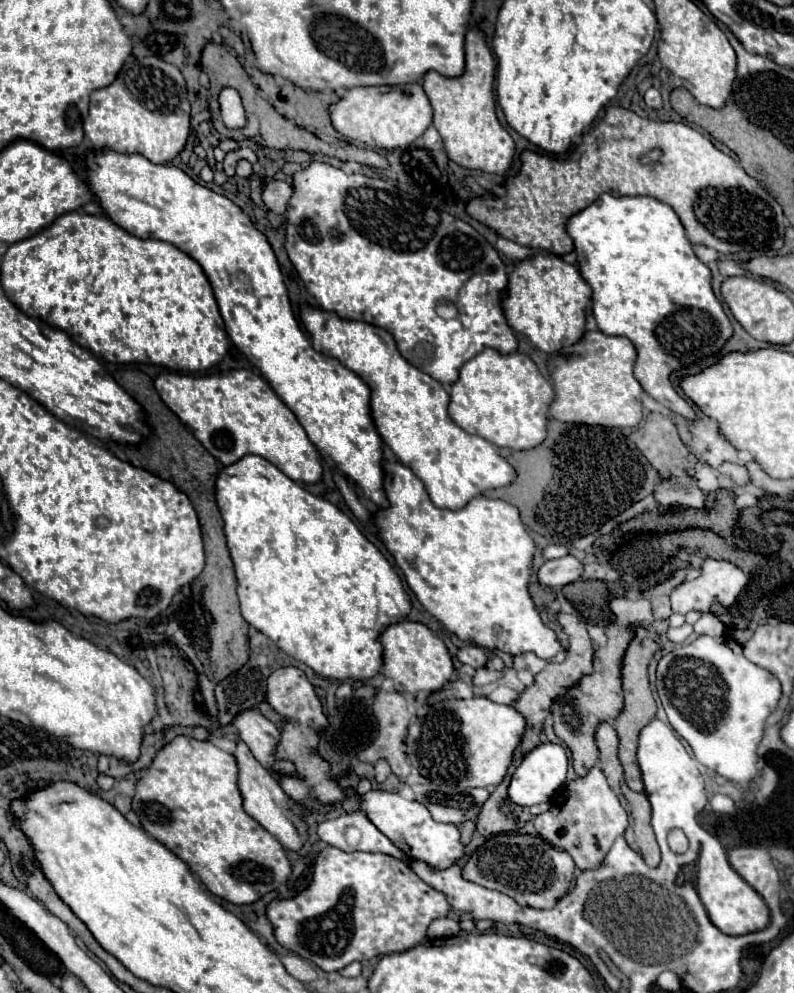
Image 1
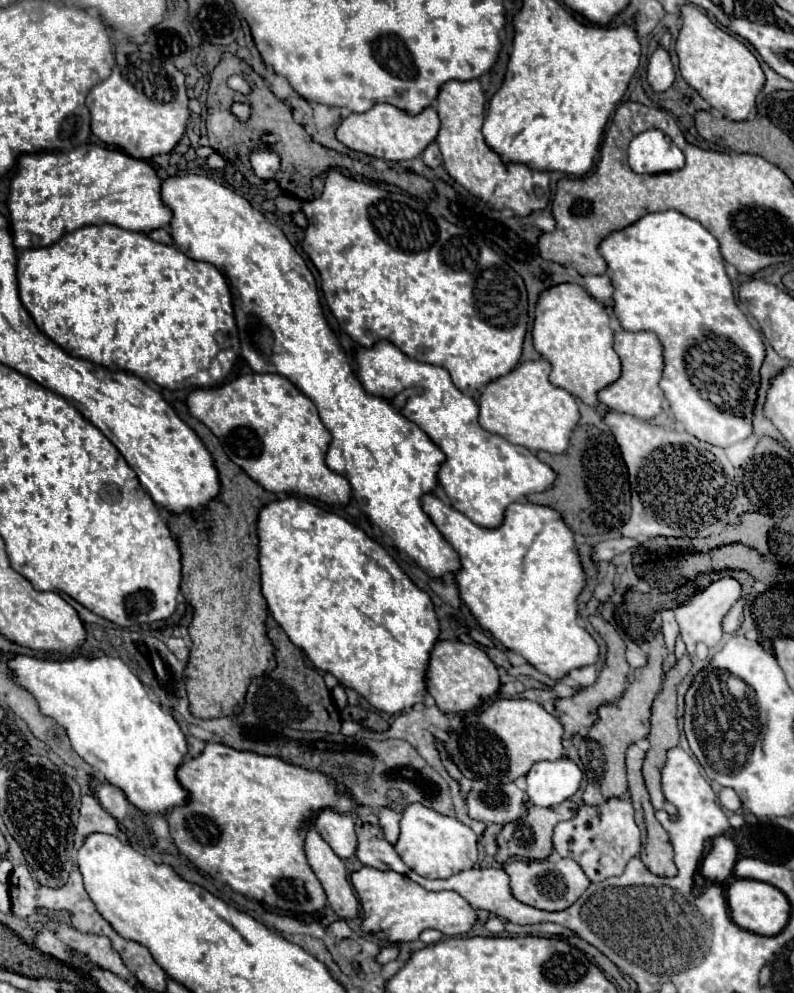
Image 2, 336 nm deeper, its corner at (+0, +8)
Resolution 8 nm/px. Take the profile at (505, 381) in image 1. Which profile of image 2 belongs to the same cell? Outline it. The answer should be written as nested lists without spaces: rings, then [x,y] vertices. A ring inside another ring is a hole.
[[[545,359],[517,365],[499,381],[487,385],[479,403],[479,423],[489,433],[495,433],[513,445],[523,445],[531,451],[563,453],[569,447],[573,429],[581,415],[575,397],[549,383],[551,365]]]

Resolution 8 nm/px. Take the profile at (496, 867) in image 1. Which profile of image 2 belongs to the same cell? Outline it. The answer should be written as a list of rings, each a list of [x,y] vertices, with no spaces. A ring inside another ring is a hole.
[[[557,859],[555,863],[551,861],[511,861],[503,867],[509,877],[511,877],[511,889],[513,895],[535,909],[543,911],[563,911],[569,905],[573,905],[581,893],[591,885],[589,877],[583,873],[583,869],[573,861],[573,859]]]

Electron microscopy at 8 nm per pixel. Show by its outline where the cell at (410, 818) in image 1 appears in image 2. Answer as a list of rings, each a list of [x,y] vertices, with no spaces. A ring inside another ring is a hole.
[[[413,803],[403,811],[401,835],[395,845],[403,863],[427,879],[447,879],[455,873],[471,869],[477,863],[477,835],[459,819],[441,815],[421,803]]]

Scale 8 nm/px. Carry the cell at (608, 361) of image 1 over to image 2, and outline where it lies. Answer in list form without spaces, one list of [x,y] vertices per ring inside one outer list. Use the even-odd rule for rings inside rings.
[[[619,331],[615,333],[615,351],[621,359],[623,373],[621,377],[599,393],[601,403],[619,413],[627,413],[639,419],[653,419],[661,413],[663,391],[659,389],[659,381],[663,375],[663,345],[655,333],[631,333]]]

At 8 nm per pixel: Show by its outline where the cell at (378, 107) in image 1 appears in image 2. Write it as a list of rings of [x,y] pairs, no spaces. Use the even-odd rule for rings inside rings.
[[[377,103],[367,113],[351,113],[337,127],[337,139],[343,145],[347,145],[353,151],[387,161],[405,161],[419,157],[427,149],[427,145],[435,141],[437,133],[439,133],[439,117],[433,107],[427,107],[423,109],[423,113],[413,117],[389,103]]]

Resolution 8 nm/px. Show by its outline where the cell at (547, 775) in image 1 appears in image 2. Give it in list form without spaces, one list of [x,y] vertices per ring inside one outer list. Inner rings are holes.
[[[563,757],[559,761],[539,761],[527,773],[527,795],[529,795],[529,801],[533,805],[539,805],[539,807],[559,805],[579,789],[581,779],[583,779],[581,769],[567,757]]]

